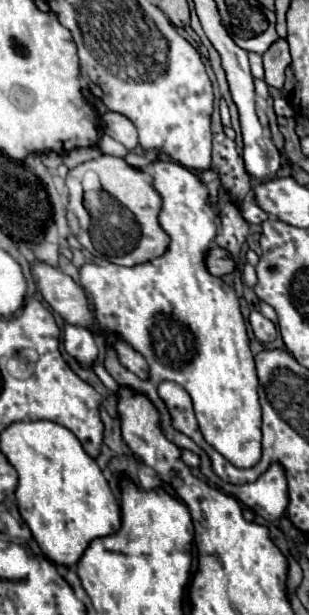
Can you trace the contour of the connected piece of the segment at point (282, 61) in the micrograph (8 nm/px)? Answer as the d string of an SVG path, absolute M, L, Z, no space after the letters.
M278 39L274 45L264 53L264 81L270 87L276 87L278 91L284 89L284 71L290 65L290 53L288 53L288 41Z

